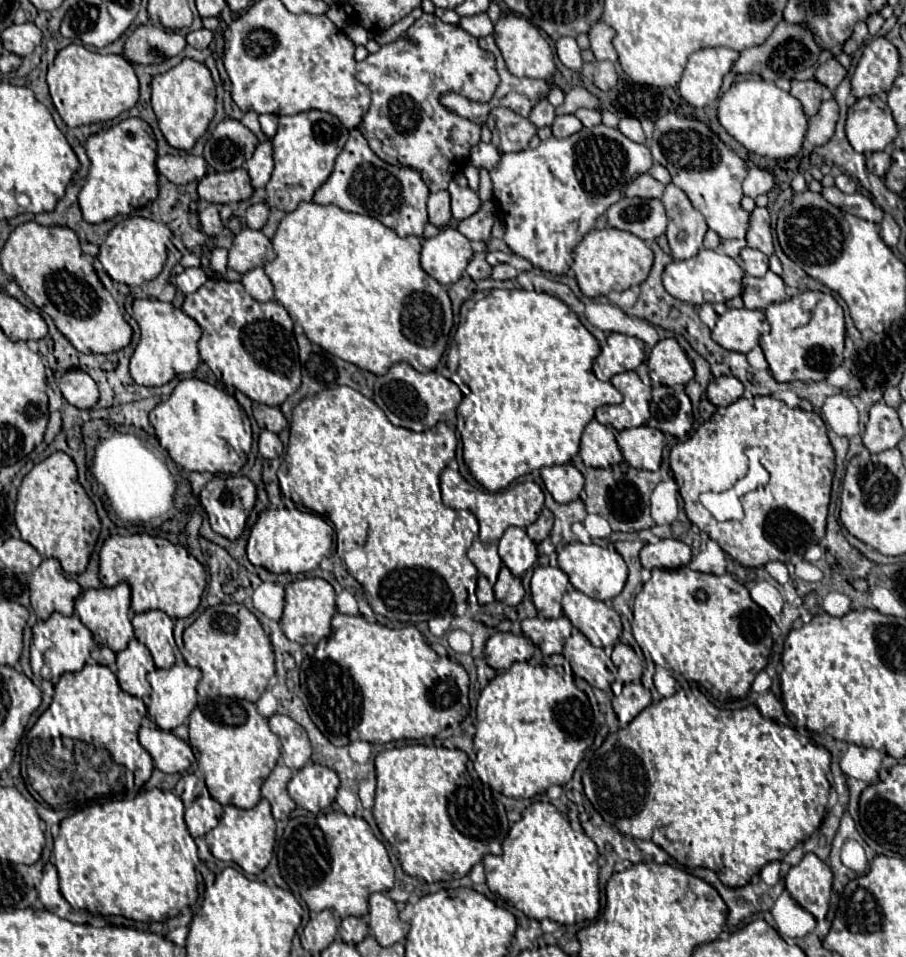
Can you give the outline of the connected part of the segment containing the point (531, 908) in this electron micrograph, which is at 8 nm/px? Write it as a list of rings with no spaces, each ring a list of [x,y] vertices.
[[[531,803],[523,819],[517,821],[511,829],[507,839],[503,841],[503,855],[487,855],[482,860],[486,873],[486,883],[491,889],[491,893],[501,895],[505,901],[509,901],[515,909],[523,911],[527,917],[543,921],[551,919],[561,925],[573,925],[581,921],[591,921],[596,919],[601,911],[600,890],[599,890],[599,871],[597,863],[597,847],[591,841],[589,835],[583,831],[575,831],[569,825],[569,819],[561,815],[551,803]]]

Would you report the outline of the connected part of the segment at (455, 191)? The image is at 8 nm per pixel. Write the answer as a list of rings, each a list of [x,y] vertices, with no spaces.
[[[453,181],[449,183],[449,195],[451,195],[451,213],[453,213],[453,219],[457,219],[457,221],[471,217],[481,207],[479,195],[475,191],[471,191],[469,187],[461,189]]]

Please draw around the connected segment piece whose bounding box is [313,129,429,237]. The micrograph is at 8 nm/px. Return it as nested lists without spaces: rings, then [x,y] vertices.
[[[351,129],[349,141],[341,155],[337,157],[331,177],[315,193],[315,203],[337,205],[343,211],[363,213],[379,219],[383,225],[393,229],[399,237],[415,235],[423,237],[423,227],[427,219],[427,197],[429,189],[421,175],[409,167],[395,167],[381,161],[367,145],[367,139],[359,129]]]

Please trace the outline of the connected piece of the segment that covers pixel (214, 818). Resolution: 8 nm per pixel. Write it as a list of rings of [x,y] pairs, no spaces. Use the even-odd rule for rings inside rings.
[[[205,791],[201,793],[189,809],[185,809],[185,823],[193,837],[203,837],[213,829],[223,815],[223,807]]]

